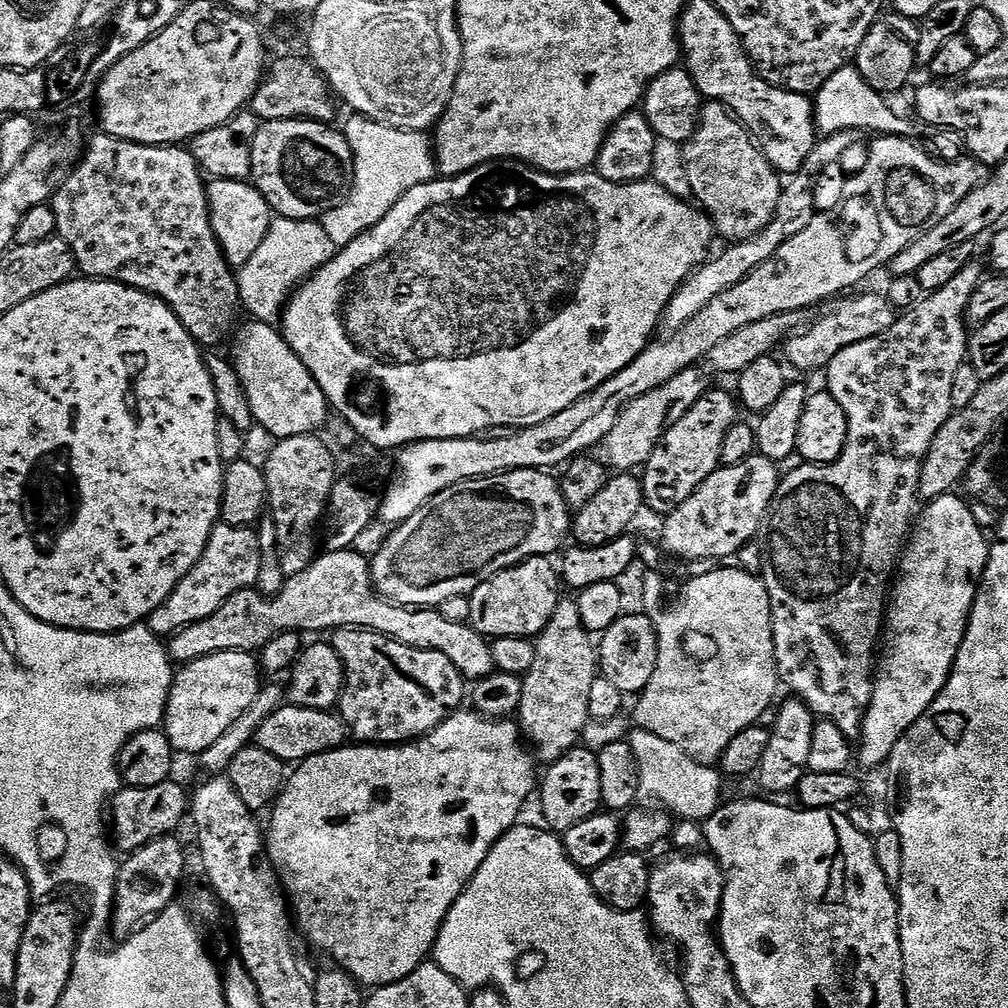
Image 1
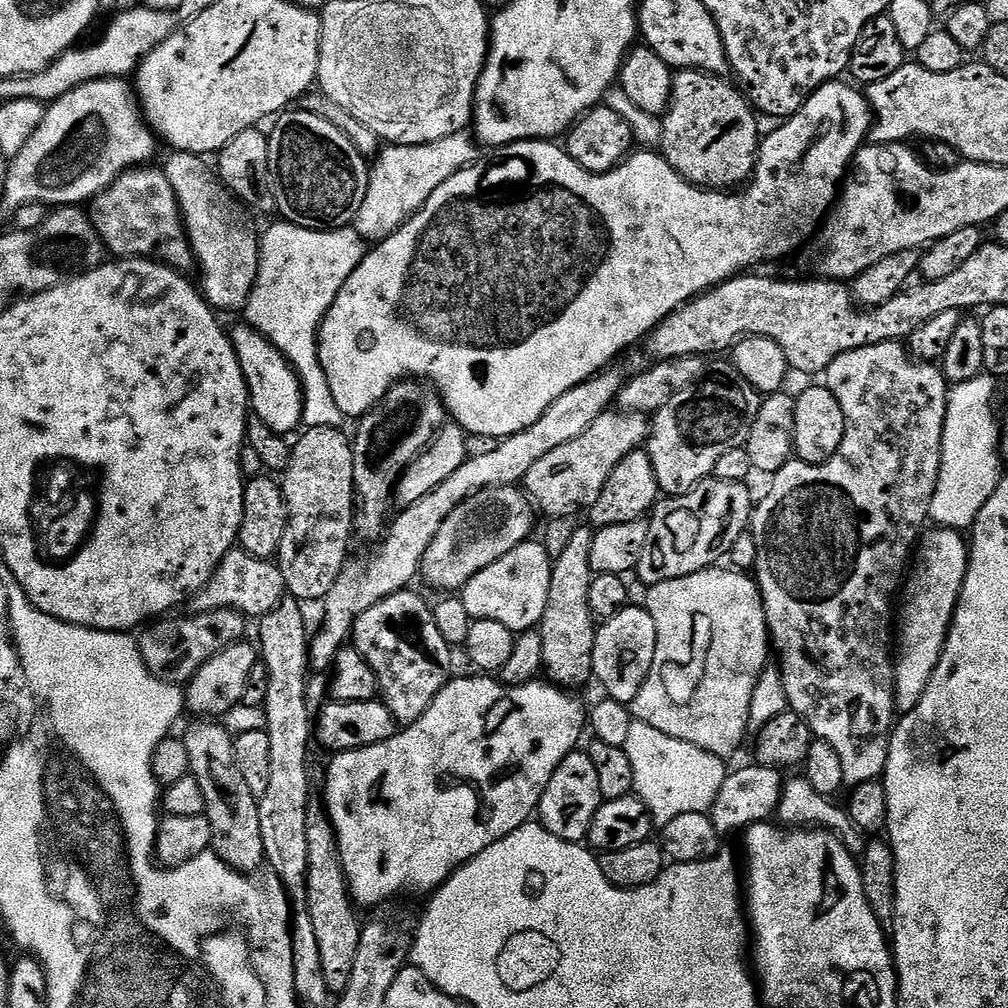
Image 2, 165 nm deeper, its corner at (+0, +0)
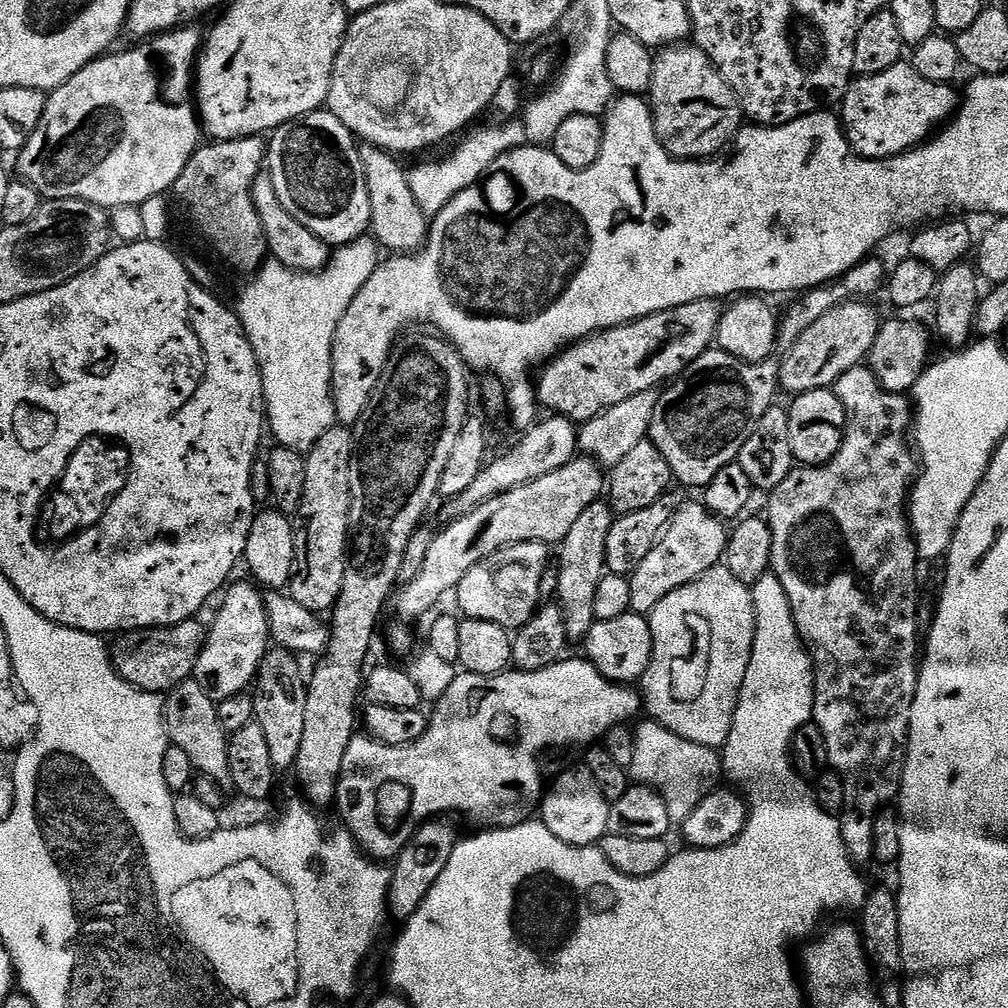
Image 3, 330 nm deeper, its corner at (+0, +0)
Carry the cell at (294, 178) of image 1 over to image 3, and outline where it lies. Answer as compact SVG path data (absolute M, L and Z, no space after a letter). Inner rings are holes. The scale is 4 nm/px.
M327 110L310 112L275 129L270 139L266 144L267 175L272 177L278 202L282 202L306 230L322 237L330 246L339 246L354 242L371 229L370 194L366 190L366 174L362 174L358 140L337 116Z

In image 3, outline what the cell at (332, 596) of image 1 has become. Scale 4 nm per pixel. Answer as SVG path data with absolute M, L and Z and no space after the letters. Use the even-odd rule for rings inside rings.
M193 618L165 628L139 628L136 632L117 635L113 639L116 641L110 644L112 664L117 674L128 684L157 694L167 694L183 680L193 679L206 639L205 625L200 625L198 621Z

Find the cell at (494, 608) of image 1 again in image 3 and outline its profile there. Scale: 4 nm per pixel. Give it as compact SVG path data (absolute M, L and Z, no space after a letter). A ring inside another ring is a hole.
M515 544L495 552L490 558L478 562L454 590L463 615L469 620L494 622L509 630L521 628L536 613L540 604L538 596L542 574L550 565L547 544Z

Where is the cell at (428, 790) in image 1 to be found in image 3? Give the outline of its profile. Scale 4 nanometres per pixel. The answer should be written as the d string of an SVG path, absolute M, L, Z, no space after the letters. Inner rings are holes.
M561 658L555 664L546 666L542 670L533 672L522 672L509 670L499 672L497 676L483 676L473 672L461 671L452 683L450 688L437 700L430 712L430 726L418 738L418 742L408 744L404 748L395 748L379 744L367 734L353 735L352 741L346 746L346 756L342 758L342 774L336 791L335 811L340 811L343 827L351 832L357 844L369 857L380 862L388 862L400 855L400 852L408 845L408 839L416 833L421 824L433 818L443 817L445 814L455 814L457 817L465 816L472 824L477 824L477 829L491 830L494 828L513 828L516 824L523 824L537 811L542 797L546 791L546 780L544 775L552 768L552 763L559 758L563 752L571 748L583 749L585 746L592 746L597 743L610 729L619 724L628 724L636 715L642 712L642 696L639 691L628 686L621 686L606 677L596 669L587 659L568 660Z

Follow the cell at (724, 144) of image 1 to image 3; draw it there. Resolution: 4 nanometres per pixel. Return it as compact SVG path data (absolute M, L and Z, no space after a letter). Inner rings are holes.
M695 43L665 46L655 53L650 107L660 145L678 160L723 153L742 127L740 103L718 70Z

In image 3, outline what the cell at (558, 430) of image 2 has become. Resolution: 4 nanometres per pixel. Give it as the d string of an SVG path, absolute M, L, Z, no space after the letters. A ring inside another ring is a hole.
M555 414L541 419L523 433L524 436L505 456L496 461L485 463L484 468L474 482L470 482L468 489L451 501L453 513L468 512L477 508L483 500L494 498L498 494L506 494L534 478L542 478L542 474L550 474L562 466L566 466L574 459L578 452L578 428L571 420Z

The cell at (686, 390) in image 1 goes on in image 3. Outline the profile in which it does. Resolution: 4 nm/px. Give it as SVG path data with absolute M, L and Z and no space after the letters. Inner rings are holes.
M574 458L566 466L562 466L558 470L554 470L550 474L542 474L542 478L534 478L530 482L526 482L522 486L518 486L514 490L510 490L506 494L498 494L494 498L483 500L483 502L480 503L477 508L471 508L468 512L459 513L459 515L457 515L455 518L452 518L456 520L450 521L440 533L437 531L435 535L433 535L432 541L430 542L430 550L428 550L426 553L426 560L422 564L421 572L418 573L412 581L408 583L401 583L399 587L397 587L394 593L394 604L396 600L396 612L398 615L400 615L397 617L404 622L413 622L412 620L418 619L419 616L426 615L427 612L430 611L431 608L434 607L435 604L447 594L447 592L449 595L449 593L459 586L459 584L462 582L462 578L466 578L466 574L470 574L470 570L474 570L474 566L478 566L478 562L482 562L486 558L490 558L495 552L501 552L502 549L509 548L515 544L526 544L529 542L534 544L547 544L549 546L559 545L560 541L566 538L566 534L570 534L570 530L574 527L574 521L582 514L582 510L586 510L586 506L597 503L597 501L601 499L605 488L606 476L602 471L601 465L597 464L596 461L591 458Z

